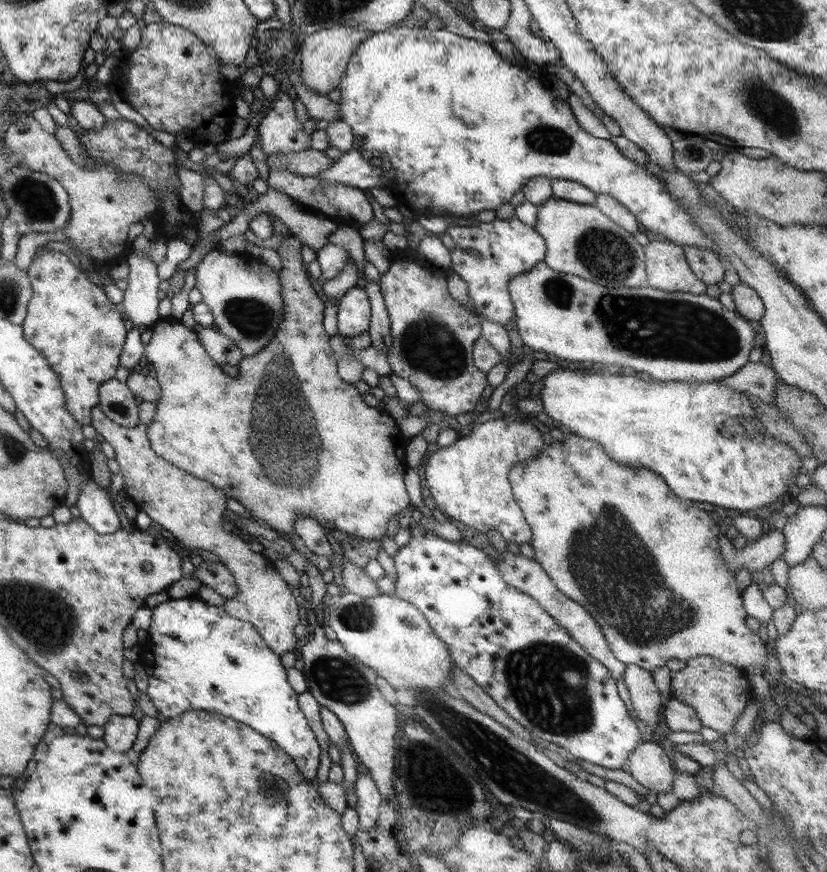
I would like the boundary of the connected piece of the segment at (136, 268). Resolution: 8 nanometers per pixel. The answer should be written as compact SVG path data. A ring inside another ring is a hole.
M134 250L129 253L127 263L130 272L126 278L126 290L123 290L124 314L133 322L134 327L144 324L152 328L163 319L158 314L158 286L161 280L157 266L150 255L140 255Z

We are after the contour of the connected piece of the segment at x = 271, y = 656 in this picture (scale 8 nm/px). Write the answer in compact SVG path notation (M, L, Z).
M182 597L179 599L170 599L164 601L162 604L158 604L152 609L152 624L148 628L149 642L143 648L141 653L141 663L145 668L146 674L148 675L148 693L149 699L154 703L158 712L162 712L166 717L178 717L184 712L190 710L202 710L211 713L218 713L224 715L228 718L240 721L252 727L256 732L262 734L262 736L268 737L270 740L274 741L280 749L288 753L288 756L292 758L292 761L296 763L298 767L298 772L304 775L304 778L309 781L316 777L316 771L318 766L320 766L320 744L318 744L317 738L315 737L315 732L310 728L308 724L308 719L302 713L299 708L299 703L297 700L298 693L290 686L287 679L287 669L282 665L280 657L264 643L262 635L256 631L256 628L252 627L252 624L248 621L236 619L236 617L230 616L223 607L218 607L210 605L209 603L200 602L200 600L186 600Z

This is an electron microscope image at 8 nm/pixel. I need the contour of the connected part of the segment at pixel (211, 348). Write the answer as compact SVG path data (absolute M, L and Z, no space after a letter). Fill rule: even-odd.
M196 324L193 330L198 334L208 356L212 357L212 360L220 366L224 362L239 366L240 361L244 359L236 342L220 333L216 328Z

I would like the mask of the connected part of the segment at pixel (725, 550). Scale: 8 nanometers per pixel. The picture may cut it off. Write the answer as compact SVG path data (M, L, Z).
M770 530L768 534L764 534L764 538L760 536L741 549L734 547L732 540L726 535L720 534L719 554L724 560L725 568L734 575L741 569L750 573L762 571L781 559L785 548L786 538L783 532L777 530Z

